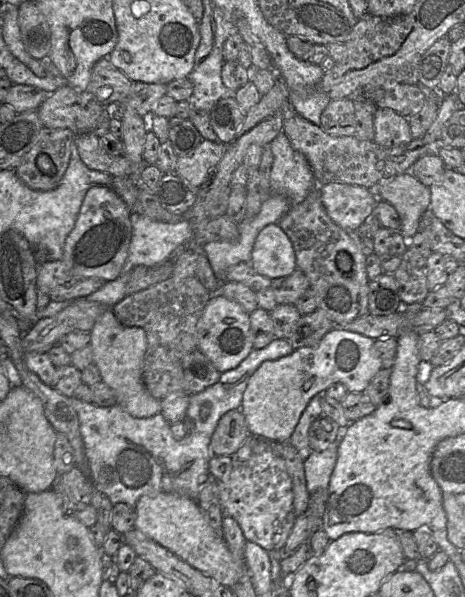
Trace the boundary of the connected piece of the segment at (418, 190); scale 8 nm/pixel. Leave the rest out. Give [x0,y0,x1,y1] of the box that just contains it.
[369,172,430,239]

